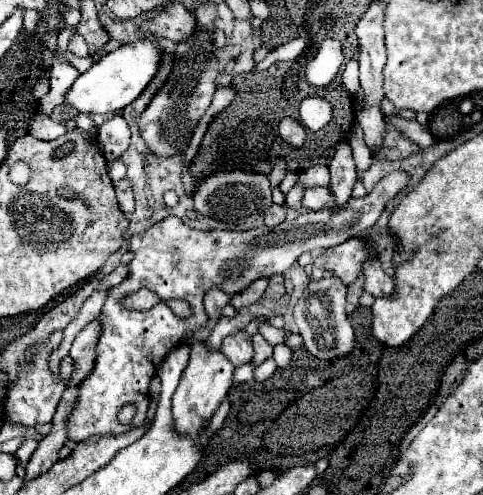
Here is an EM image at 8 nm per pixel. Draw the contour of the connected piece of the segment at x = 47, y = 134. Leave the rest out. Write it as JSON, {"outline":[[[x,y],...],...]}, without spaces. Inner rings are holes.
{"outline":[[[35,114],[33,120],[29,122],[29,134],[39,138],[39,140],[55,140],[67,132],[65,124],[57,124],[51,118],[43,114]]]}

